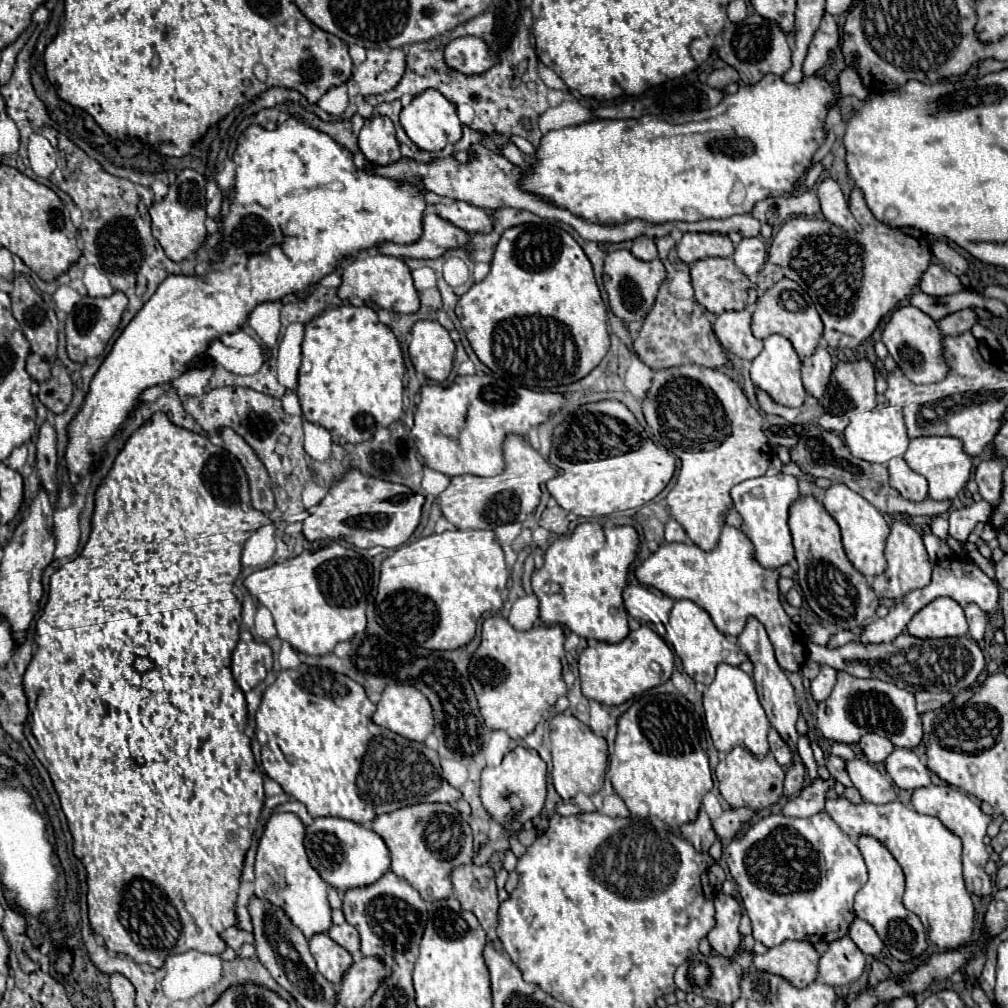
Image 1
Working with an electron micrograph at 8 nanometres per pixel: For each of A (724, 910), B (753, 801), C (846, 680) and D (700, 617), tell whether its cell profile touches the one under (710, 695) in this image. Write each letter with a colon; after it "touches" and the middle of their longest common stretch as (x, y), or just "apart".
A: apart
B: touches (747, 750)
C: apart
D: touches (716, 670)

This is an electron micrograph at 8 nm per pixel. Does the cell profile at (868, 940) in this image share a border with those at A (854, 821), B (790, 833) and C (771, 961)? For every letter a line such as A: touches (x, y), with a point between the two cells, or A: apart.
A: apart
B: touches (849, 925)
C: apart

